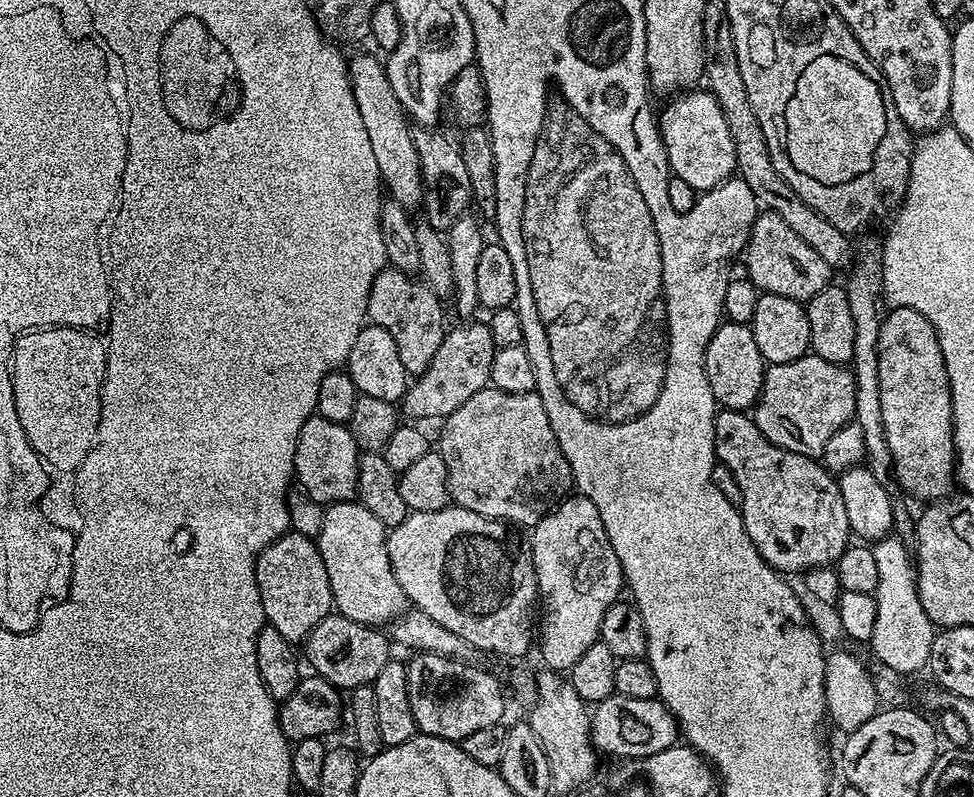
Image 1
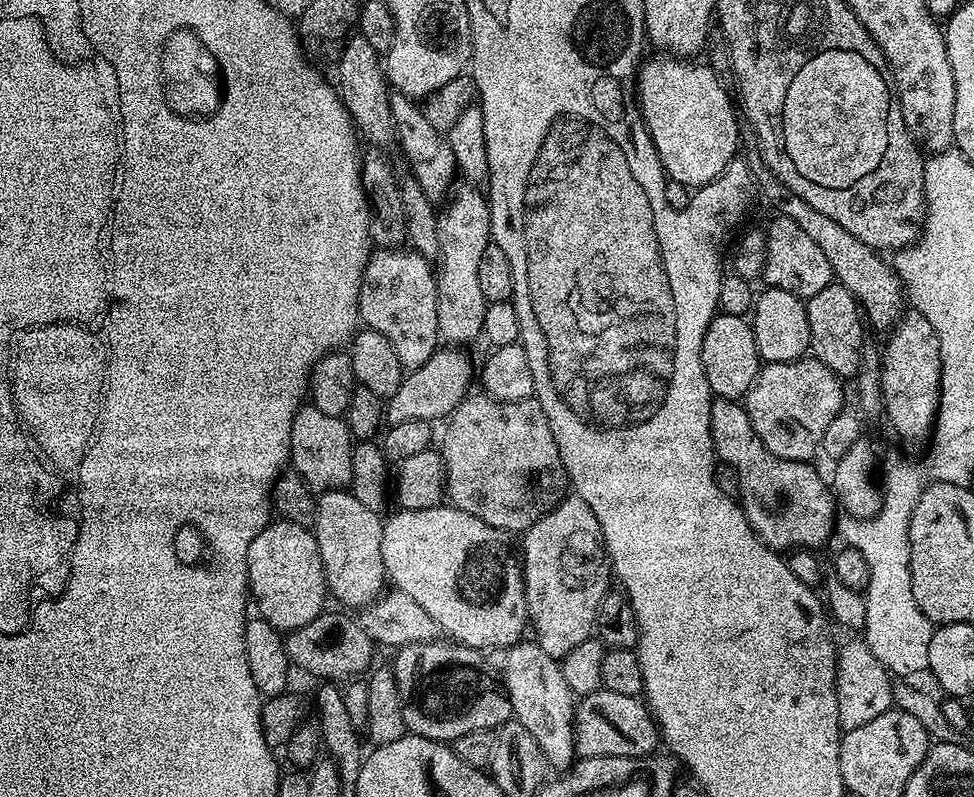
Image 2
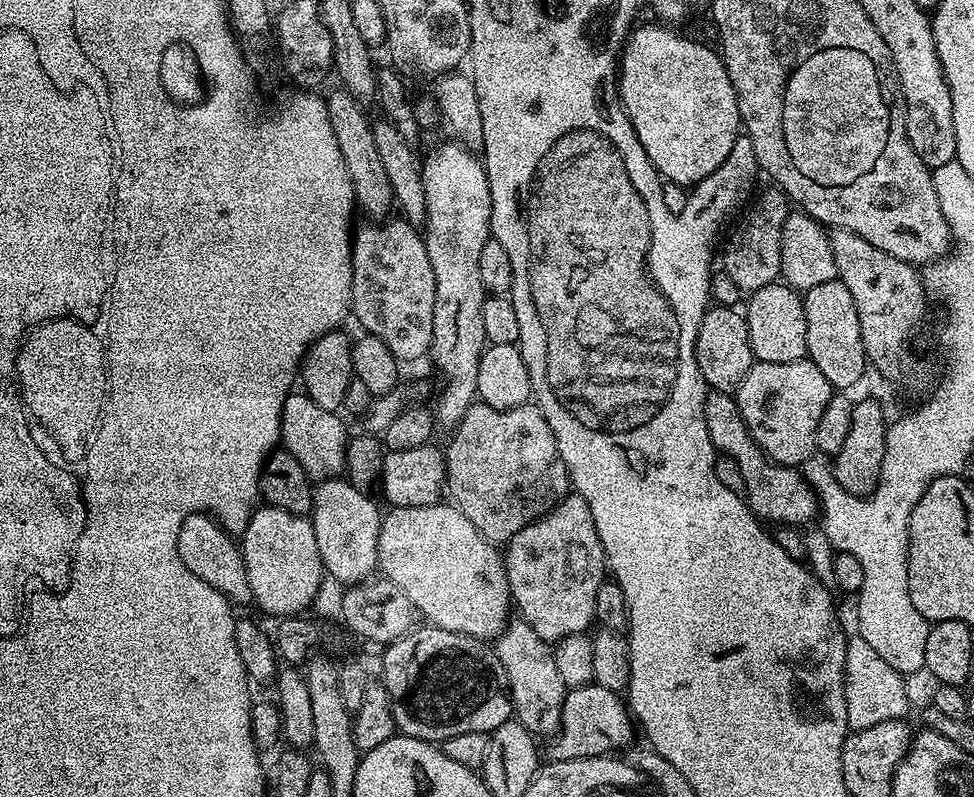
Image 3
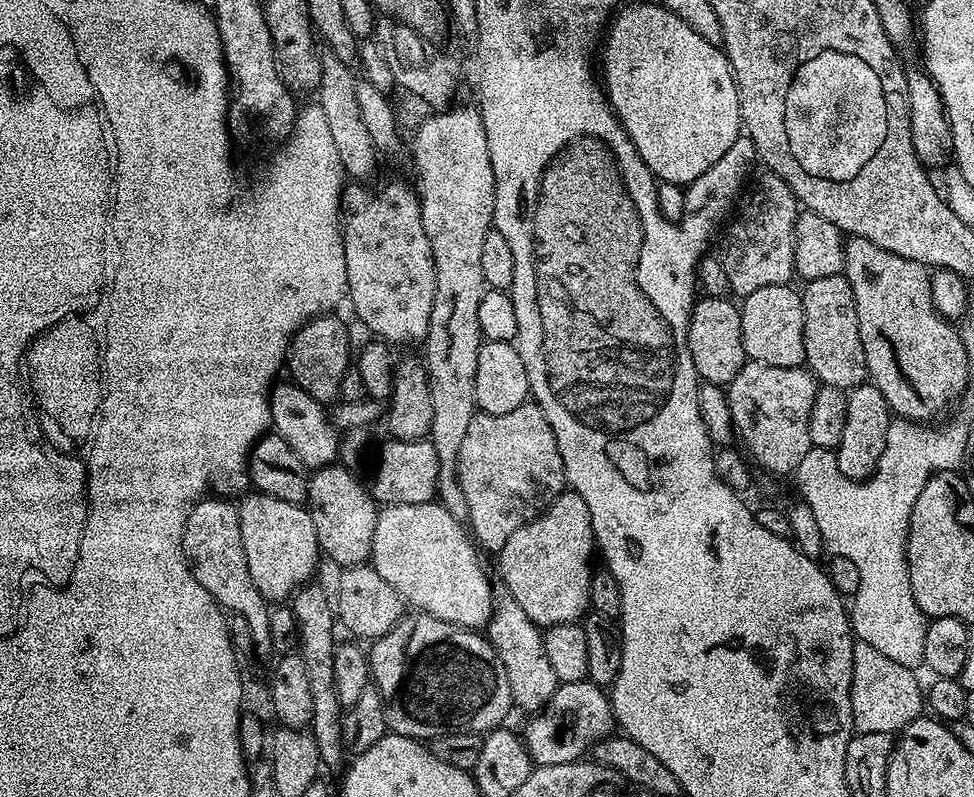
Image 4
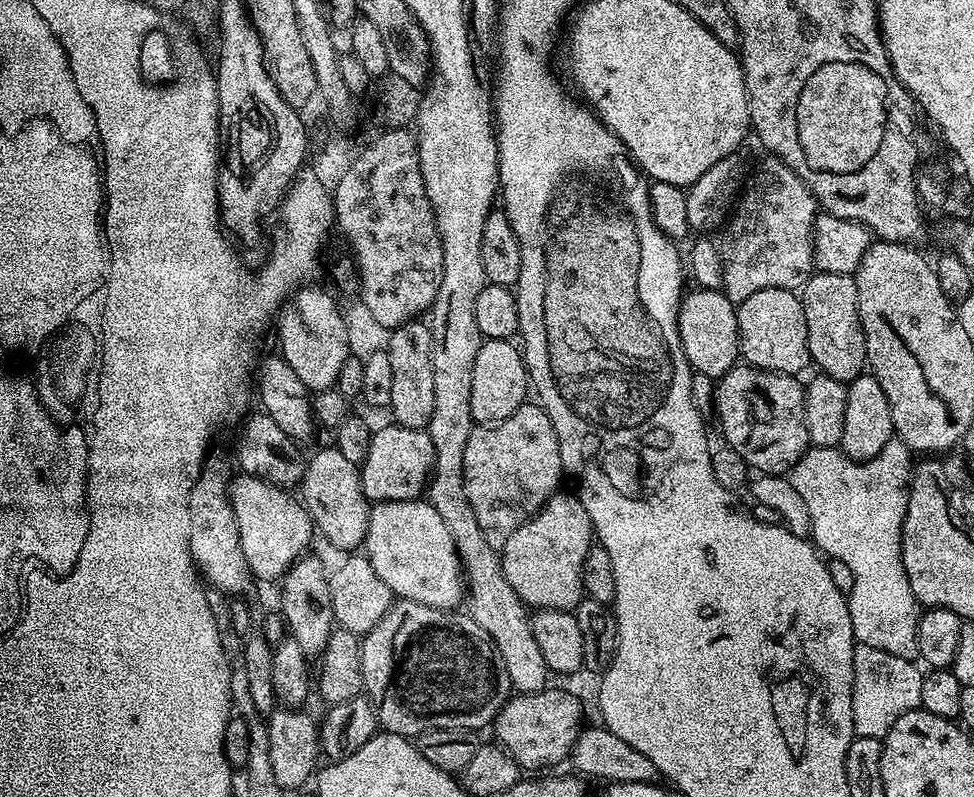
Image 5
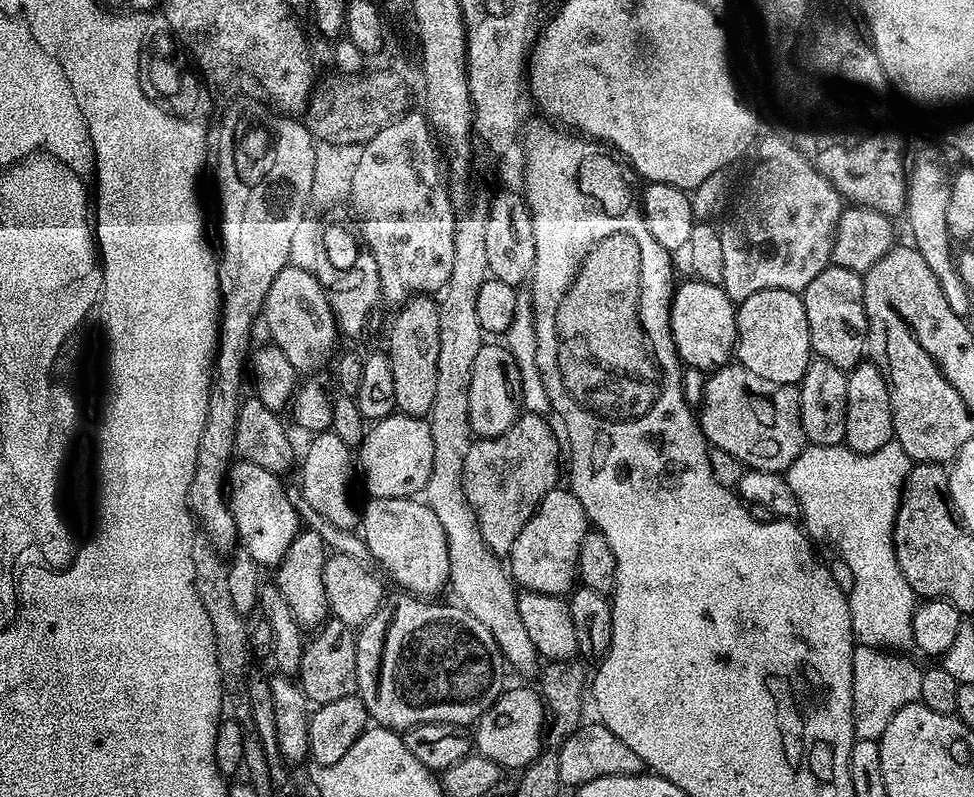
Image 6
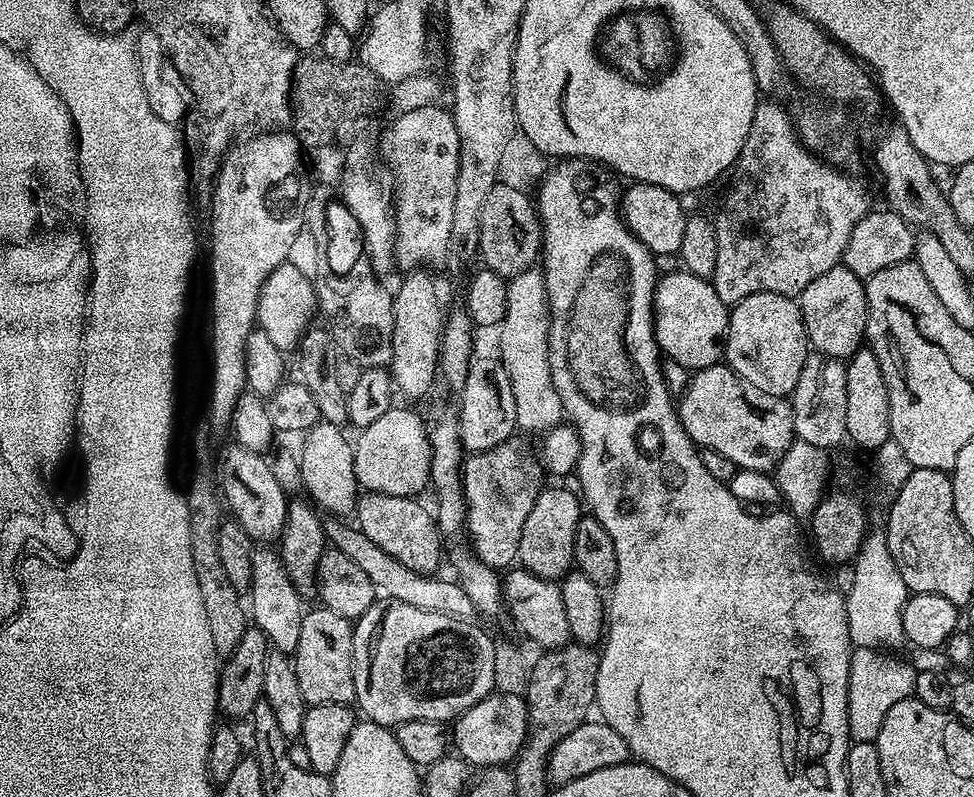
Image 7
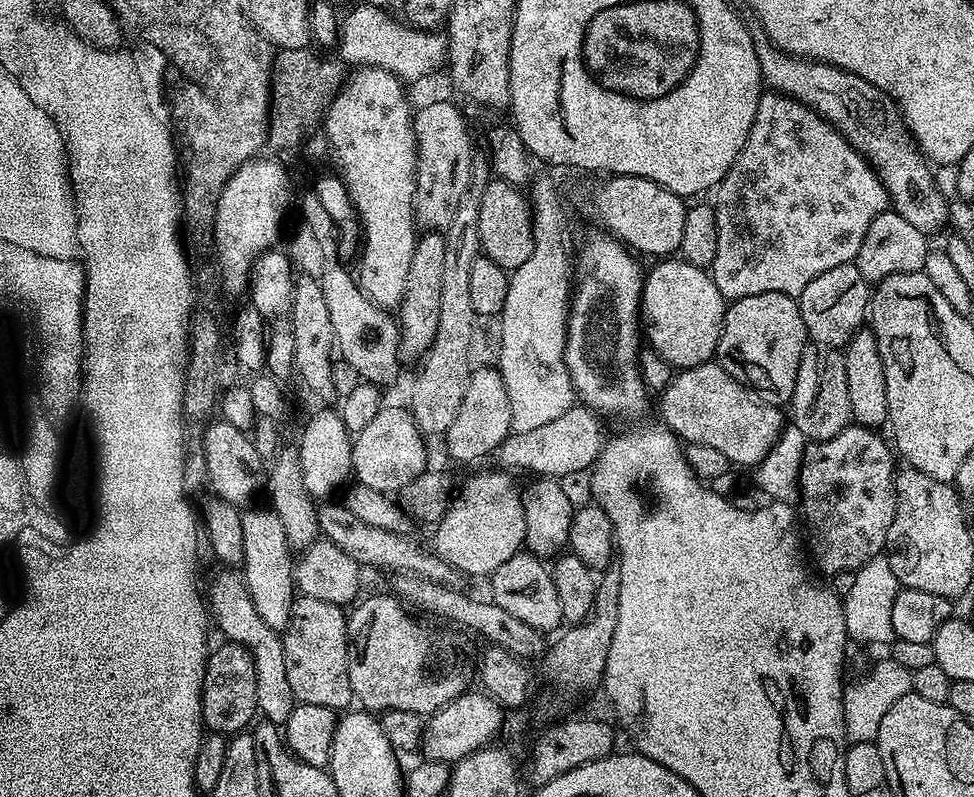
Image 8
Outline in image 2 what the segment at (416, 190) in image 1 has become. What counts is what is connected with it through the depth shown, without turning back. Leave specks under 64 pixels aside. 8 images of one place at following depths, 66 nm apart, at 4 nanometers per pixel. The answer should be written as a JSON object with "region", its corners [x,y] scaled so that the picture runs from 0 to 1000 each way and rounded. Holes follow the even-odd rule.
{"region":[[[369,43],[358,44],[351,58],[353,61],[349,65],[349,77],[345,80],[344,104],[353,136],[361,147],[369,169],[382,179],[379,182],[394,188],[398,179],[407,176],[407,159],[400,148],[400,107],[394,93],[391,66],[386,65],[384,58],[380,58],[380,53]]]}

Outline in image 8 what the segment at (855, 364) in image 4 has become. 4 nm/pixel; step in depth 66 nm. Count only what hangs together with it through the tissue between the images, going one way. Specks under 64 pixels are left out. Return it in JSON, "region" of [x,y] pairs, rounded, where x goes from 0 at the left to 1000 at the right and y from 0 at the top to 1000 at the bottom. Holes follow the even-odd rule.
{"region":[[[878,330],[856,334],[856,339],[840,344],[840,349],[836,349],[836,354],[823,364],[819,380],[831,428],[866,439],[871,435],[873,424],[888,410],[893,391],[893,358],[889,349],[885,349]]]}

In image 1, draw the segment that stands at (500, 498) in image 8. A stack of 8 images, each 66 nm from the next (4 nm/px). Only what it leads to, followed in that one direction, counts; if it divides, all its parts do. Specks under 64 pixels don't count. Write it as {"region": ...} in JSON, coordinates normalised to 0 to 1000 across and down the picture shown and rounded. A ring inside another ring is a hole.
{"region":[[[500,484],[456,523],[454,533],[450,566],[454,580],[458,580],[460,620],[467,636],[516,652],[523,660],[545,660],[588,616],[587,591],[581,580],[581,570],[577,570],[573,550],[569,550],[565,524],[561,524],[561,509],[556,509],[556,499],[551,492],[524,494]]]}

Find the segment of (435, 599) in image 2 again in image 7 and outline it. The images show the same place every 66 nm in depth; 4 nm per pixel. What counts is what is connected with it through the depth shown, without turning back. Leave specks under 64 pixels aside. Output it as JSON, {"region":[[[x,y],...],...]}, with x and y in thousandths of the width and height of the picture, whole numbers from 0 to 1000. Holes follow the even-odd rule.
{"region":[[[371,616],[366,624],[364,656],[380,679],[407,701],[413,710],[436,720],[447,719],[452,708],[454,674],[445,644],[430,632],[430,626],[421,622],[401,622],[387,617]]]}

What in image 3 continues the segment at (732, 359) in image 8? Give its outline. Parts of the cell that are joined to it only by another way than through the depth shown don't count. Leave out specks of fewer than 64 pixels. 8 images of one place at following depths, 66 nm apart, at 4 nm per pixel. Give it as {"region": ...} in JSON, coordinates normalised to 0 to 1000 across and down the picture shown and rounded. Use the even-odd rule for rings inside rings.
{"region":[[[804,354],[787,356],[767,373],[768,423],[770,439],[782,454],[819,454],[830,444],[828,434],[828,394],[822,368]]]}

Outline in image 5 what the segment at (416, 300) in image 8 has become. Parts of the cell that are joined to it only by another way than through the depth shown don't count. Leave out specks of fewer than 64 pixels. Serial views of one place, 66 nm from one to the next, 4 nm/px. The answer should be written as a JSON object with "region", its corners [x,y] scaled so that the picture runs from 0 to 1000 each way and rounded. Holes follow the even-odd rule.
{"region":[[[431,402],[403,413],[397,438],[403,486],[400,493],[399,518],[403,531],[418,538],[438,538],[446,517],[446,469],[444,457],[443,410]]]}

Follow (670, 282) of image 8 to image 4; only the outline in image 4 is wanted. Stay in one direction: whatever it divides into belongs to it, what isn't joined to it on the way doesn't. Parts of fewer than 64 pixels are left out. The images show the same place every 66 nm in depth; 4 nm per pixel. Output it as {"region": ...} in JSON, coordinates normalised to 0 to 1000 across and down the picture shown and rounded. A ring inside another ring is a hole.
{"region":[[[723,371],[710,383],[710,395],[706,398],[706,438],[708,449],[713,449],[715,469],[725,482],[746,484],[756,473],[758,464],[766,454],[764,435],[762,434],[762,399],[759,385],[751,375],[742,371]]]}

